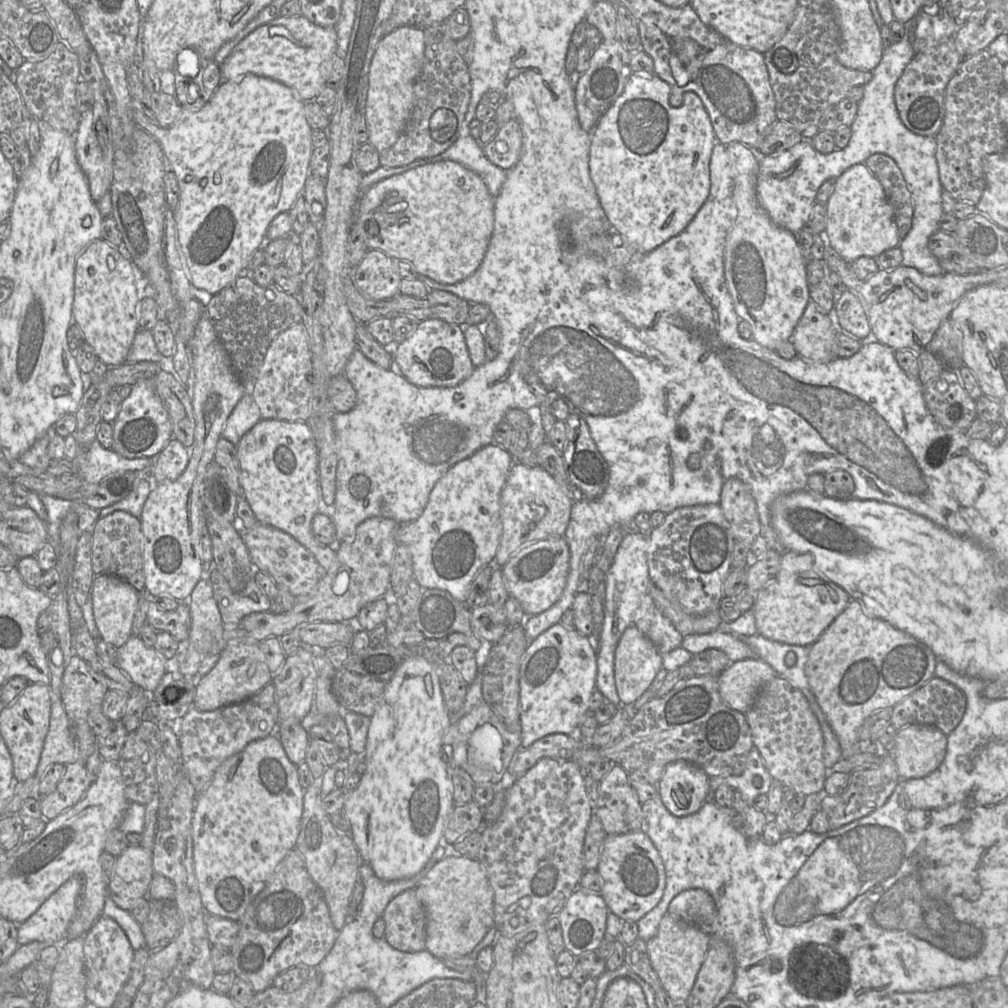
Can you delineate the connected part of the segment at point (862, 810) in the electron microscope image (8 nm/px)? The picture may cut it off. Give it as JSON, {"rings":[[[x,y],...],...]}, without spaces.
{"rings":[[[891,753],[882,757],[881,763],[870,768],[855,769],[850,773],[846,789],[837,795],[820,795],[819,807],[811,819],[809,830],[821,834],[842,827],[864,817],[881,807],[892,794],[900,777]]]}

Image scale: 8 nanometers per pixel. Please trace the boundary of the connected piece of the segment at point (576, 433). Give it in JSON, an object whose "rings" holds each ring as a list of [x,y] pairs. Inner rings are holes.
{"rings":[[[571,413],[566,419],[567,441],[562,452],[569,480],[579,495],[597,500],[609,483],[609,467],[594,442],[586,421]]]}

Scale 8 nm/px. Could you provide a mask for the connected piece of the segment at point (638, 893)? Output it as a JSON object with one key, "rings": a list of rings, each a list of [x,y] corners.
{"rings":[[[642,830],[608,834],[601,849],[597,871],[603,878],[601,895],[608,910],[623,922],[638,922],[658,905],[663,896],[666,885],[664,865],[656,847]]]}

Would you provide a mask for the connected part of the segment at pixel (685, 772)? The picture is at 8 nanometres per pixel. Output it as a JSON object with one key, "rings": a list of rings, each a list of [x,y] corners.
{"rings":[[[685,760],[669,763],[657,783],[665,807],[675,816],[697,812],[709,799],[709,776],[699,766]]]}

